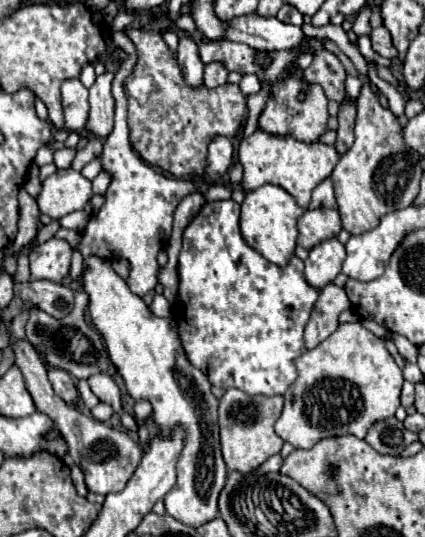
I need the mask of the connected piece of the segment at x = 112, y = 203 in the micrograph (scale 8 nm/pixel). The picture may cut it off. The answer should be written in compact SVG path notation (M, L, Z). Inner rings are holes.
M112 32L112 42L118 44L128 54L128 60L122 64L122 68L118 70L112 82L112 96L116 100L116 124L100 152L102 168L106 174L110 174L112 180L104 194L102 208L89 219L86 230L80 232L81 239L77 249L84 257L96 255L104 260L126 258L130 262L130 276L126 279L128 288L134 294L144 296L150 290L154 290L154 286L158 284L156 256L172 232L172 220L178 202L184 196L198 192L200 186L194 180L178 180L148 168L148 164L144 164L140 156L132 150L128 140L128 124L126 124L124 80L136 64L136 50L124 32Z

